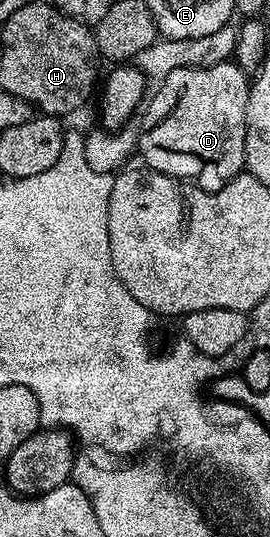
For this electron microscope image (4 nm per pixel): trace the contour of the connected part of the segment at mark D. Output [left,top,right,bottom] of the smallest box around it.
[137,62,250,181]

